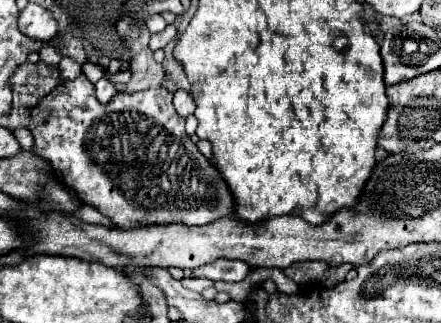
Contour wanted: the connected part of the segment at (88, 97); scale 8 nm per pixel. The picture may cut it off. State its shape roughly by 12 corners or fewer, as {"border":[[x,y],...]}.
{"border":[[172,92],[32,108],[32,152],[118,228],[214,222],[232,190]]}

